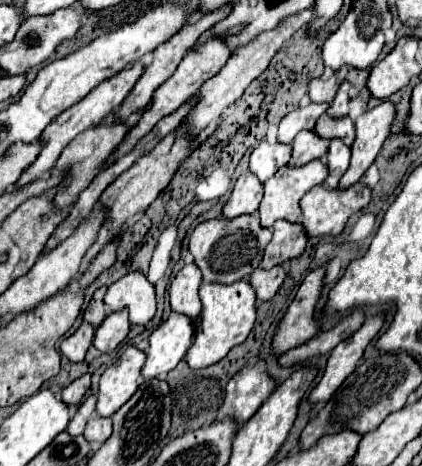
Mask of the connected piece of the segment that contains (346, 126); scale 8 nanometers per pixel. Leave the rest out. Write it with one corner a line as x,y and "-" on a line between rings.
322,114
316,122
318,134
322,134
322,138
342,138
348,146
354,142
356,138
356,128
350,116
344,118
330,118
328,114

